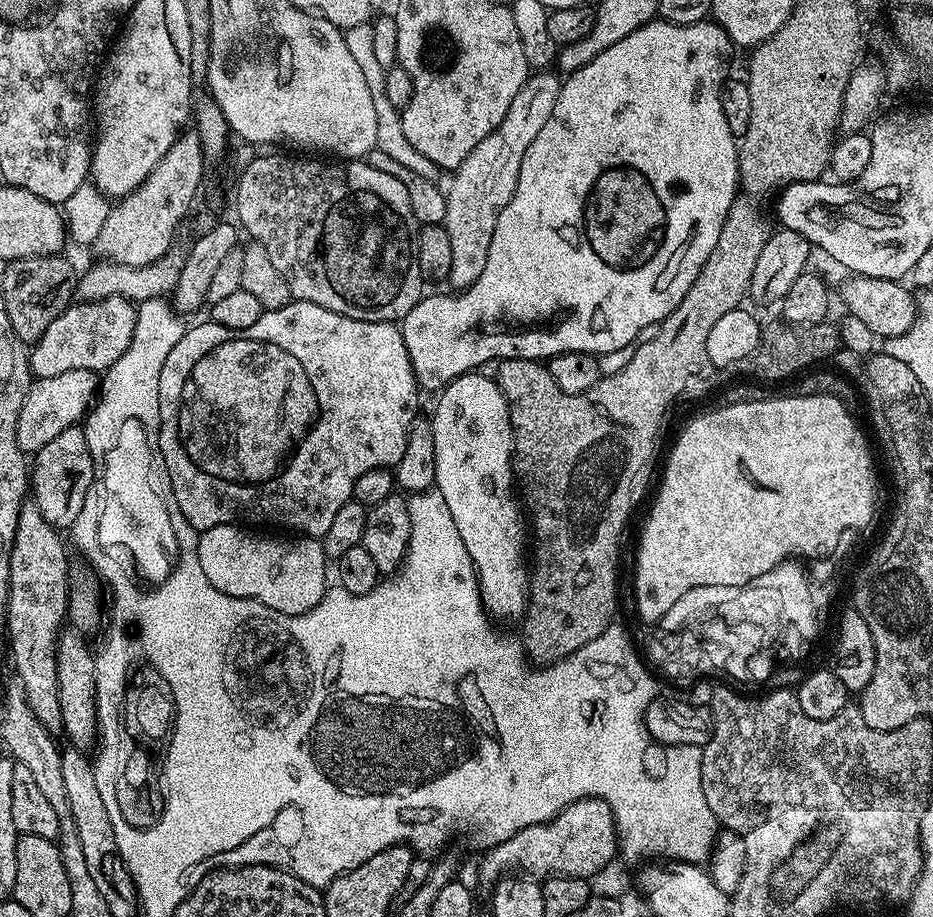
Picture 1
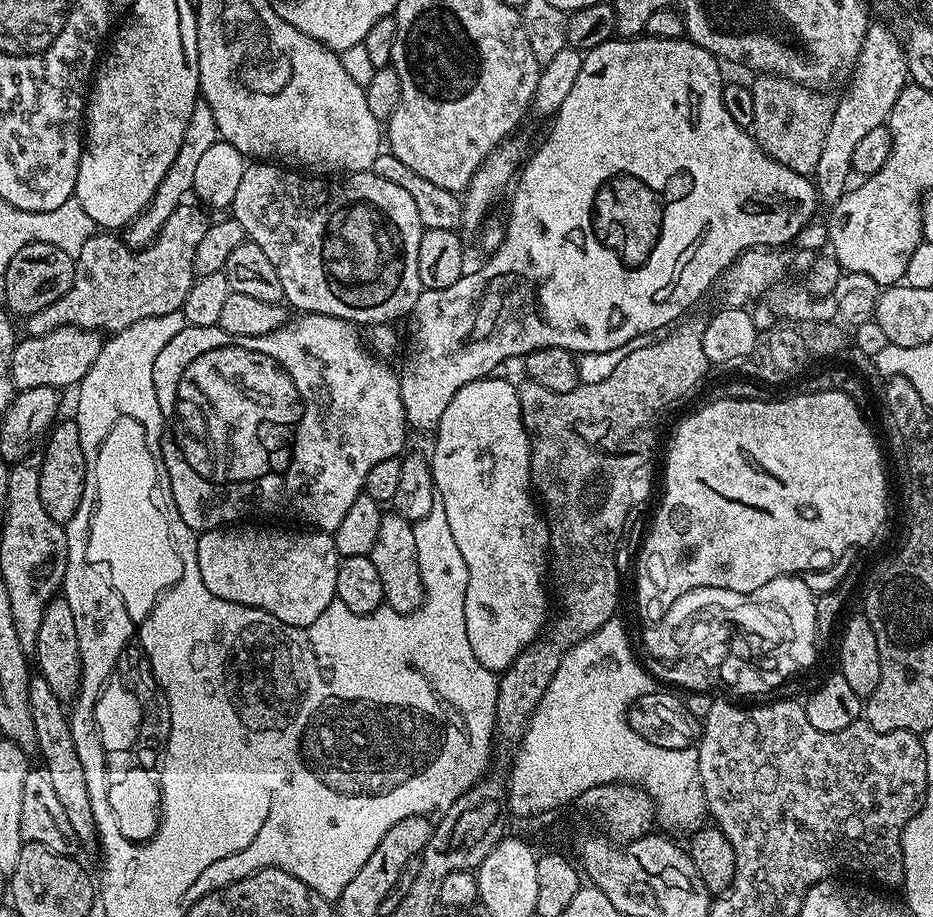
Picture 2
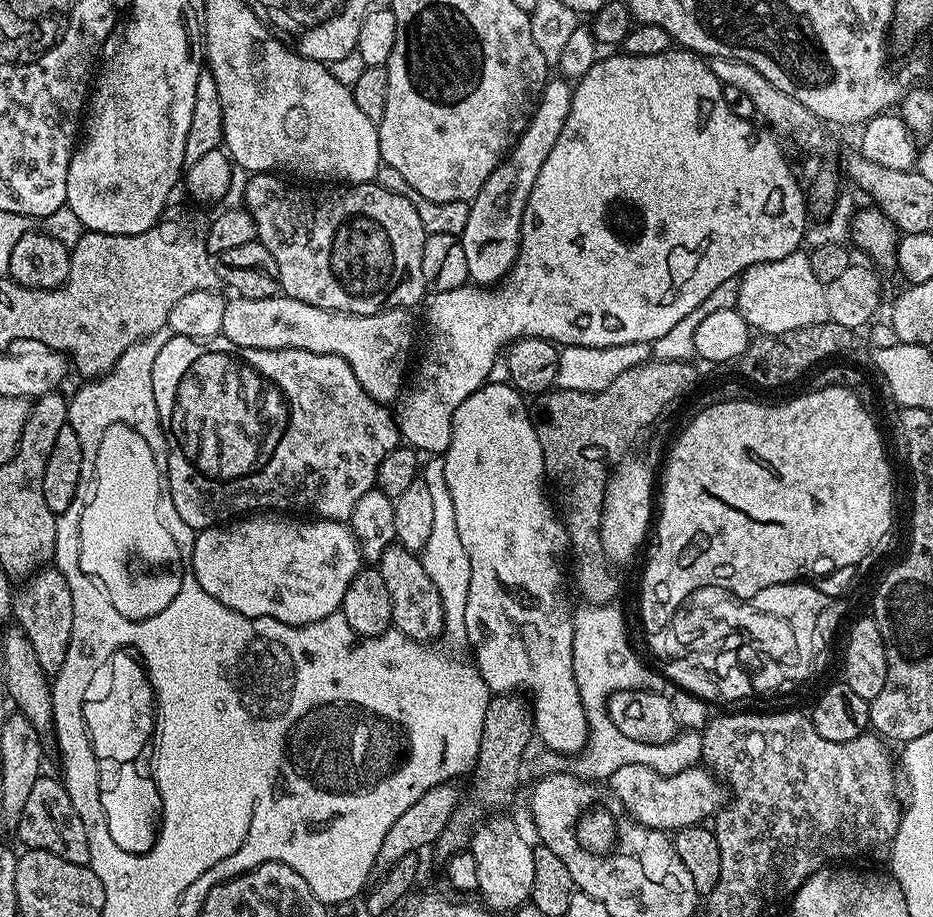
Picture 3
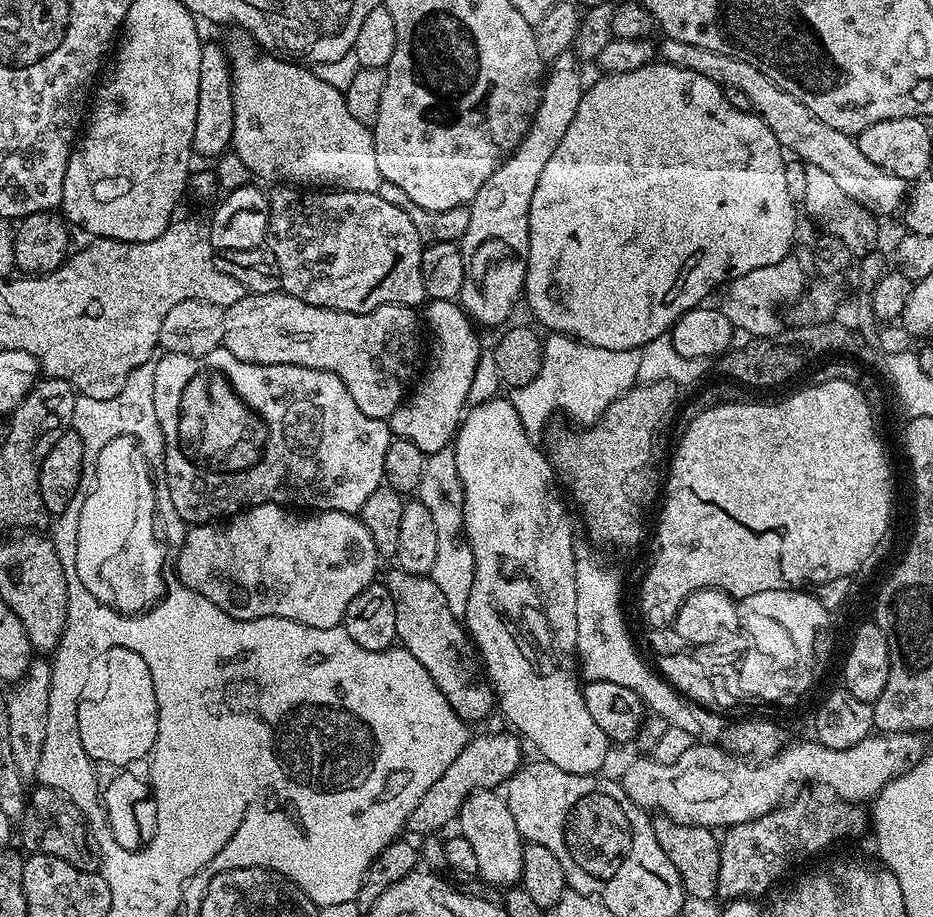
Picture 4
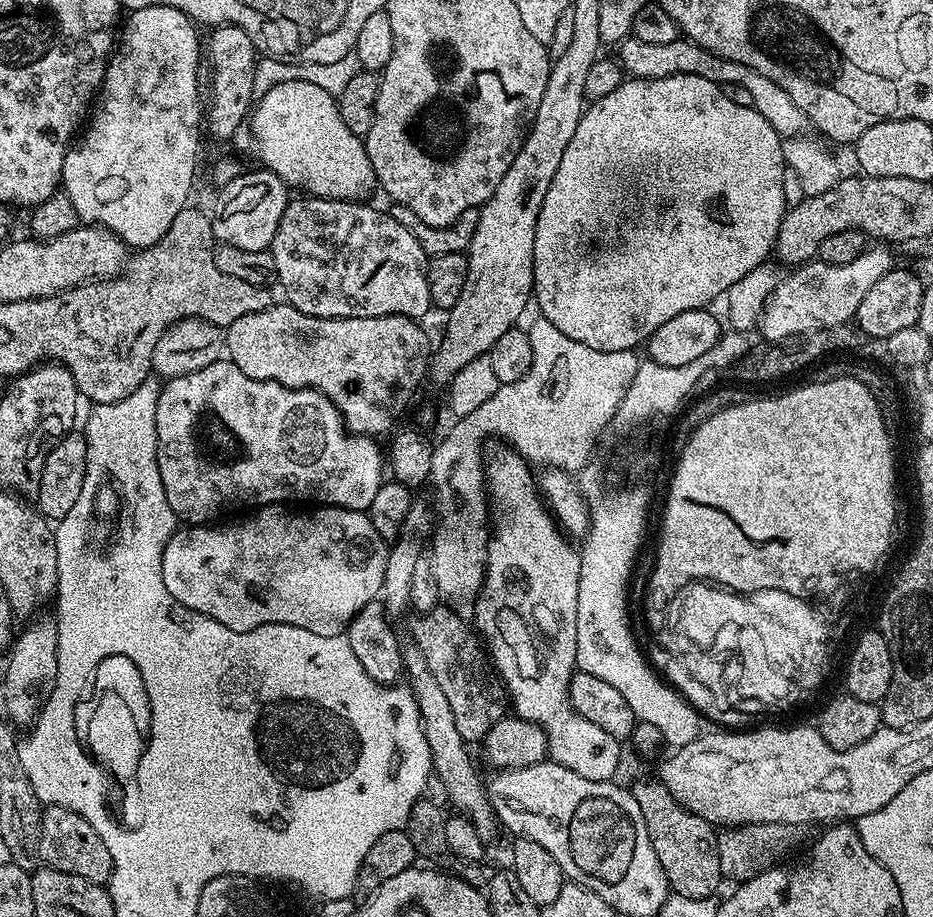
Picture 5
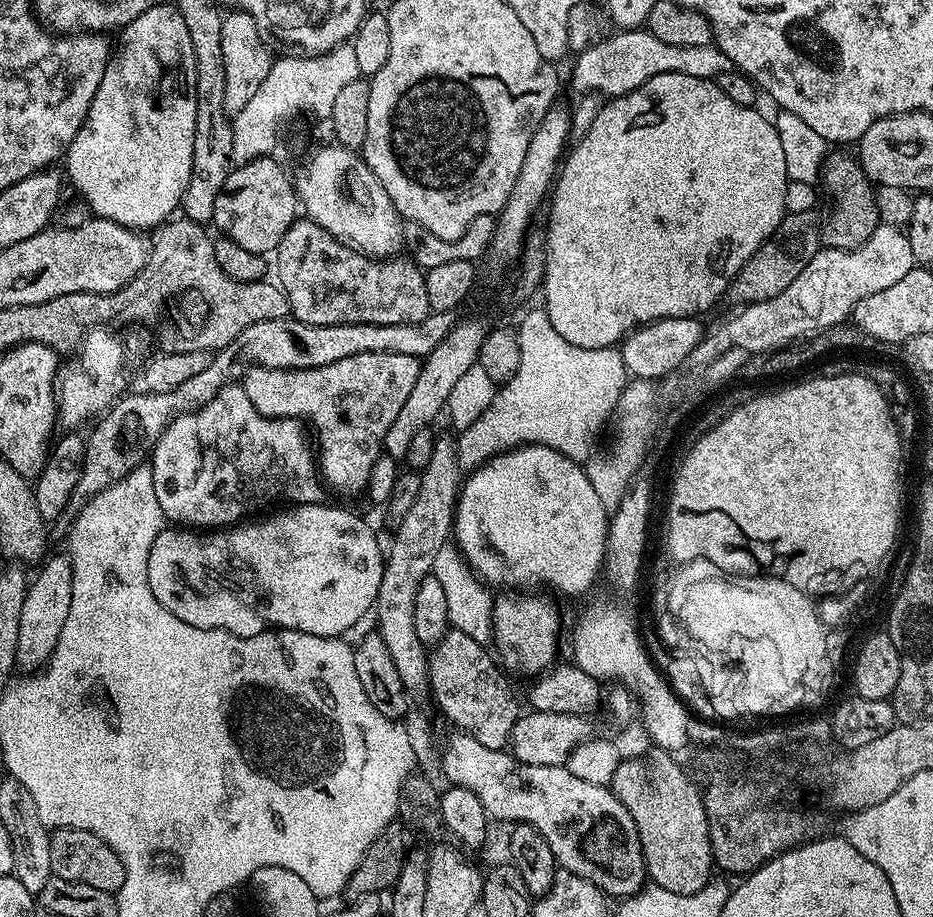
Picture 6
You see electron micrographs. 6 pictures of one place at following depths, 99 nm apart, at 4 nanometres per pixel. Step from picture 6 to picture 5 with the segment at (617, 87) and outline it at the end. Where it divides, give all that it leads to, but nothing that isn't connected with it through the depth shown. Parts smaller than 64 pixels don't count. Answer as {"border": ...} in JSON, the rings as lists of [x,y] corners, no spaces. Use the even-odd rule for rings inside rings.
{"border":[[[635,38],[621,40],[618,45],[618,59],[620,67],[632,78],[643,78],[652,80],[654,78],[666,78],[674,74],[694,74],[698,78],[710,78],[710,82],[718,85],[737,84],[743,86],[745,90],[750,90],[754,94],[754,108],[770,126],[782,137],[799,136],[809,127],[808,115],[804,113],[798,105],[766,74],[758,74],[745,64],[739,64],[733,60],[724,60],[721,56],[715,56],[710,50],[698,46],[693,40],[681,38],[674,42],[666,42],[666,46],[661,46],[659,42],[642,42]]]}

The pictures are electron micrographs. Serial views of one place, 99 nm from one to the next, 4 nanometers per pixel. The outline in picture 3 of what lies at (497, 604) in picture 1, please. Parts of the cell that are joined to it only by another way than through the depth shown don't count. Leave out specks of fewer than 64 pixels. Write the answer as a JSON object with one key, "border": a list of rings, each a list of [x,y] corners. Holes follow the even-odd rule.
{"border":[[[489,382],[484,383],[474,394],[470,394],[470,398],[466,398],[466,402],[462,402],[462,406],[458,406],[458,410],[454,410],[452,415],[452,437],[450,438],[450,446],[447,452],[443,453],[442,459],[444,461],[444,473],[446,474],[446,486],[448,487],[448,493],[451,500],[454,502],[454,522],[458,525],[458,538],[462,538],[462,547],[466,549],[466,558],[470,558],[470,586],[468,587],[468,593],[466,594],[466,634],[468,635],[467,643],[472,646],[472,652],[474,657],[474,663],[476,669],[480,672],[480,676],[486,682],[489,693],[492,694],[525,694],[529,692],[532,695],[530,699],[530,707],[532,709],[532,722],[534,725],[535,735],[538,740],[541,740],[546,747],[552,752],[573,752],[573,754],[579,754],[584,751],[584,745],[588,742],[588,719],[586,718],[586,710],[582,706],[582,700],[578,694],[578,688],[576,686],[576,679],[574,678],[574,664],[572,662],[572,647],[574,646],[574,626],[572,625],[572,617],[574,615],[573,605],[568,605],[568,596],[564,593],[564,564],[566,568],[566,557],[570,552],[570,545],[568,542],[568,531],[564,528],[564,521],[558,515],[557,509],[548,501],[548,496],[544,493],[544,484],[546,485],[546,473],[544,470],[544,459],[542,458],[542,446],[540,445],[540,439],[536,433],[536,424],[534,420],[528,417],[528,412],[524,409],[525,397],[512,387],[511,384],[492,384]]]}

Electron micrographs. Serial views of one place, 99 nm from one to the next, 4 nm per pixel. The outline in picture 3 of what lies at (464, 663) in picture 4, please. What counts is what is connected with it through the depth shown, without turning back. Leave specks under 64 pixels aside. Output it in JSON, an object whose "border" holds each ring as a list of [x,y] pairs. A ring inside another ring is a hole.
{"border":[[[394,542],[386,554],[382,554],[378,567],[386,582],[386,590],[390,590],[395,631],[421,642],[432,642],[435,636],[439,637],[446,627],[446,613],[434,582],[430,582],[430,574],[426,574],[423,559]]]}

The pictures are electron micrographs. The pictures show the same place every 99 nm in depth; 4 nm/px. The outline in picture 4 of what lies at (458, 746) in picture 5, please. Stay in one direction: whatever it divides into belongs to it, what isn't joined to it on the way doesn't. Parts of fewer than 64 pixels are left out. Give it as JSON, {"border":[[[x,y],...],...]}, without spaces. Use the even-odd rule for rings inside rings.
{"border":[[[477,790],[466,798],[458,817],[459,831],[470,842],[478,858],[479,879],[499,890],[519,885],[522,874],[522,854],[526,843],[510,814],[507,799],[496,790]]]}

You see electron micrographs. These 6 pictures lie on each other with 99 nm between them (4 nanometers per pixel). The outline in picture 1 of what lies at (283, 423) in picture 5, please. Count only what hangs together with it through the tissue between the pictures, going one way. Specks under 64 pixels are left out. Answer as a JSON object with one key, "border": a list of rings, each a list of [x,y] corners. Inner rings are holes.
{"border":[[[292,300],[289,304],[281,308],[265,310],[258,318],[258,322],[254,322],[254,326],[246,326],[246,330],[226,330],[226,326],[211,322],[196,324],[193,328],[191,325],[185,331],[183,338],[178,342],[178,346],[174,346],[174,350],[170,350],[170,354],[166,354],[166,358],[162,362],[162,374],[158,378],[160,449],[162,450],[162,458],[166,458],[166,470],[170,470],[170,486],[174,490],[174,502],[178,502],[178,510],[182,510],[186,522],[190,522],[190,526],[195,528],[197,533],[205,532],[214,526],[222,526],[223,524],[247,522],[252,526],[273,524],[276,527],[273,529],[276,530],[287,530],[292,534],[322,538],[326,534],[326,530],[330,530],[330,525],[334,523],[334,514],[338,514],[338,510],[342,510],[342,506],[346,506],[346,502],[352,499],[354,482],[358,482],[358,477],[366,474],[366,470],[392,468],[402,458],[403,452],[406,451],[406,442],[412,429],[412,423],[418,419],[416,407],[420,404],[420,395],[422,395],[422,389],[416,383],[416,375],[410,366],[410,354],[406,352],[406,342],[402,338],[399,327],[392,322],[383,324],[382,322],[366,322],[358,318],[346,318],[342,314],[334,314],[334,310],[326,310],[326,306],[318,306],[314,302],[306,302],[305,300]]]}

